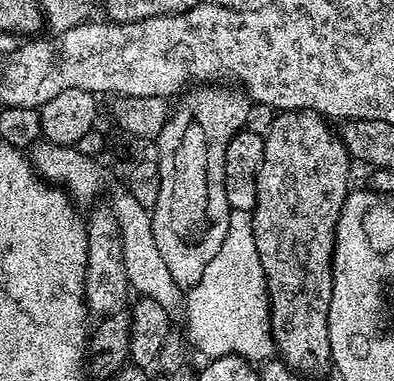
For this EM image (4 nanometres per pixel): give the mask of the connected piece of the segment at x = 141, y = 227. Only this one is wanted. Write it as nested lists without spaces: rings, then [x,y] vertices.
[[[129,194],[114,197],[110,201],[110,207],[116,214],[116,225],[120,227],[120,250],[129,289],[137,297],[158,302],[158,306],[162,306],[162,310],[166,310],[169,314],[176,314],[179,308],[181,311],[182,289],[172,280],[165,260],[158,254],[157,243],[154,242],[154,230],[151,228],[151,211],[140,205],[137,199]]]

